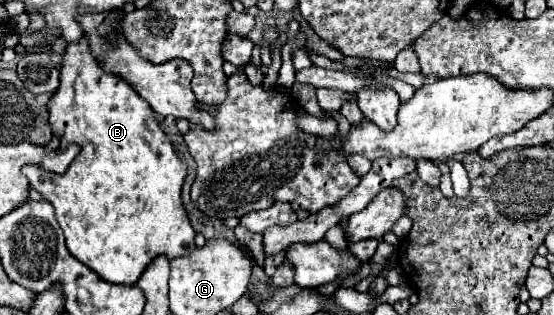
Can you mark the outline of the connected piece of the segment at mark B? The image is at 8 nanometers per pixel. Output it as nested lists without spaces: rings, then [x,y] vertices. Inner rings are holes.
[[[82,38],[78,44],[68,44],[66,52],[62,54],[62,62],[60,86],[48,104],[50,126],[54,134],[62,136],[60,148],[74,142],[82,150],[66,174],[50,174],[34,166],[24,168],[24,174],[30,180],[30,186],[56,208],[56,218],[64,230],[70,254],[106,282],[132,286],[156,256],[166,256],[172,260],[194,250],[196,232],[180,198],[186,178],[186,160],[154,120],[154,110],[150,104],[146,104],[146,100],[142,100],[138,92],[130,88],[130,84],[118,76],[106,74],[100,68],[88,48],[86,38]]]

